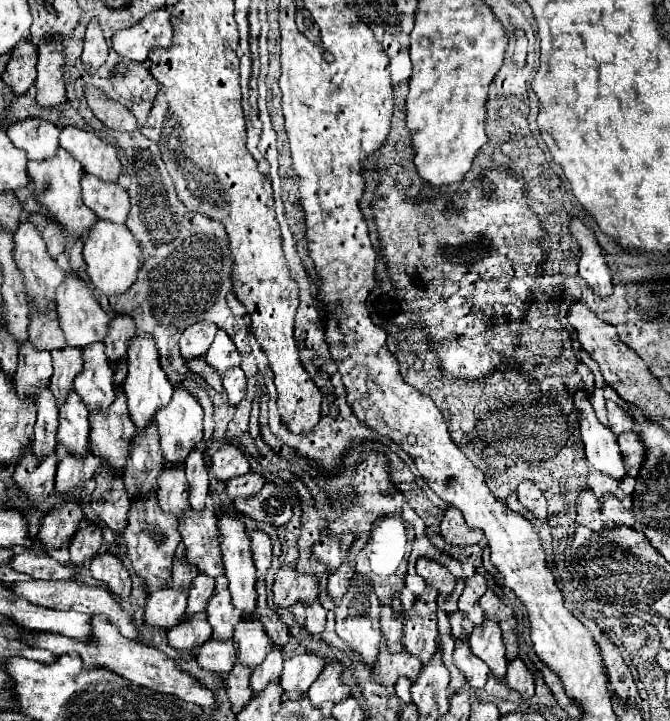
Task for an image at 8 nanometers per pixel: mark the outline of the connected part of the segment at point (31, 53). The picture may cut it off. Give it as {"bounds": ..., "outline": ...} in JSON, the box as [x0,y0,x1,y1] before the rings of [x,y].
{"bounds":[2,39,36,95],"outline":[[[26,39],[26,43],[18,43],[14,47],[12,57],[2,73],[2,81],[12,87],[14,95],[24,95],[36,81],[36,45]]]}

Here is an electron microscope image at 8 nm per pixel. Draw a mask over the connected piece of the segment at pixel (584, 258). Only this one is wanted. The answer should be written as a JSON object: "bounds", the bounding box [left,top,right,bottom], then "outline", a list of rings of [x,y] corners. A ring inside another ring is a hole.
{"bounds":[570,219,612,297],"outline":[[[572,219],[570,233],[580,243],[580,261],[578,261],[578,273],[588,283],[588,287],[594,289],[596,295],[608,297],[612,295],[612,271],[606,265],[604,251],[596,243],[596,237],[592,229],[584,227],[580,219]]]}

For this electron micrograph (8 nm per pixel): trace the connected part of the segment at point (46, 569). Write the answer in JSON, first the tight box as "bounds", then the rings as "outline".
{"bounds":[10,551,76,581],"outline":[[[22,551],[20,555],[16,555],[16,559],[10,561],[10,567],[14,567],[20,573],[28,573],[34,579],[46,581],[62,581],[76,577],[76,573],[70,567],[60,565],[48,555],[36,555],[32,551]]]}

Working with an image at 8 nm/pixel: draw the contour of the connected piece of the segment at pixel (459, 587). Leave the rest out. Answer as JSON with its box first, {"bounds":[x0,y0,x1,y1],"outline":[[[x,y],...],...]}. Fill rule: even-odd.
{"bounds":[438,579,464,613],"outline":[[[458,579],[456,581],[456,589],[450,593],[450,595],[438,595],[438,607],[446,613],[454,613],[458,607],[456,607],[456,601],[460,597],[460,593],[464,591],[464,579]]]}

